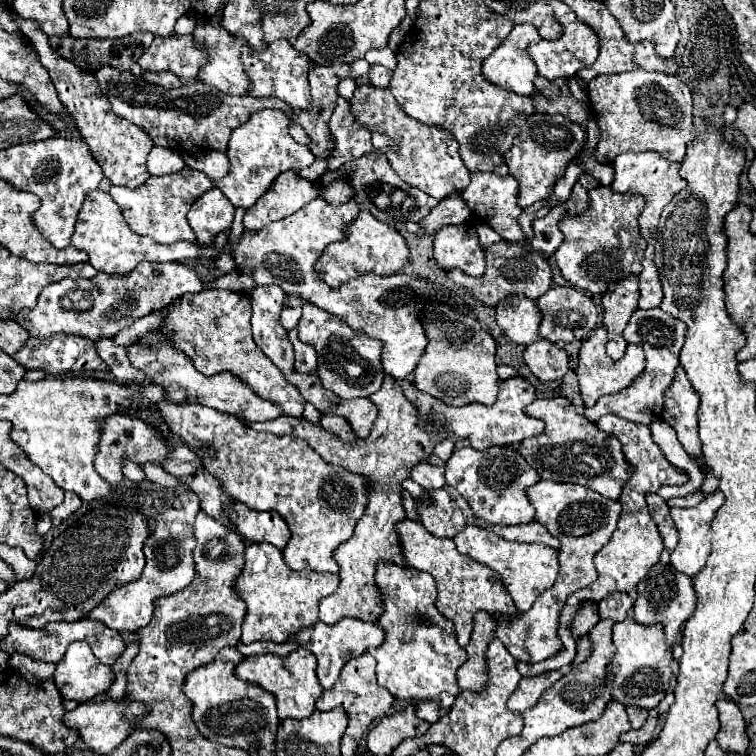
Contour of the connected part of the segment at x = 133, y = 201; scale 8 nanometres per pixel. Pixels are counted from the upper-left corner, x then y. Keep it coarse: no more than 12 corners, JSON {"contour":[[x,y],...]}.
{"contour":[[185,167],[137,189],[113,185],[133,233],[193,243],[185,215],[211,187]]}

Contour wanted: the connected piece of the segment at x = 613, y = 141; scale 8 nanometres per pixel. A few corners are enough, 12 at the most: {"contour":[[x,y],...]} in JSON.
{"contour":[[637,69],[587,89],[597,159],[657,151],[679,163],[693,95],[677,75]]}

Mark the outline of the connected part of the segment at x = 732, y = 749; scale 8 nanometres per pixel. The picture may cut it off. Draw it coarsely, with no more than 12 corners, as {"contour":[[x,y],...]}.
{"contour":[[719,699],[717,743],[745,753],[749,739],[739,707]]}

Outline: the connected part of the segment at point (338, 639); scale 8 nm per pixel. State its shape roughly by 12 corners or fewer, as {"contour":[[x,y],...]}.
{"contour":[[353,619],[317,621],[289,639],[317,657],[331,689],[345,661],[379,647],[385,633]]}

